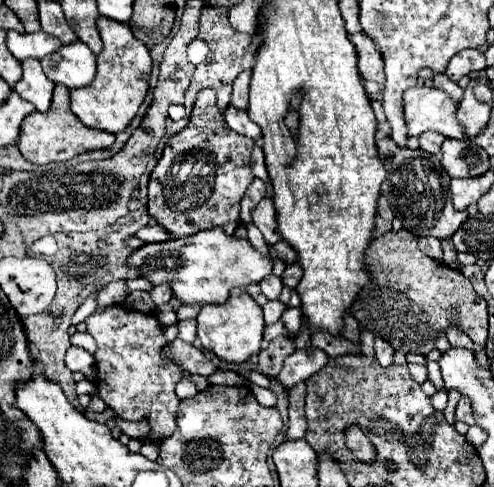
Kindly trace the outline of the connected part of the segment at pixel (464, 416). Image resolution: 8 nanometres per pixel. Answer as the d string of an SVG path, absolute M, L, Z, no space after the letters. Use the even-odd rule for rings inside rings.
M461 396L459 404L457 404L455 418L461 420L461 422L465 422L465 424L473 424L473 422L475 422L475 420L473 420L473 414L471 414L471 404L469 404L469 400L467 400L465 396Z

